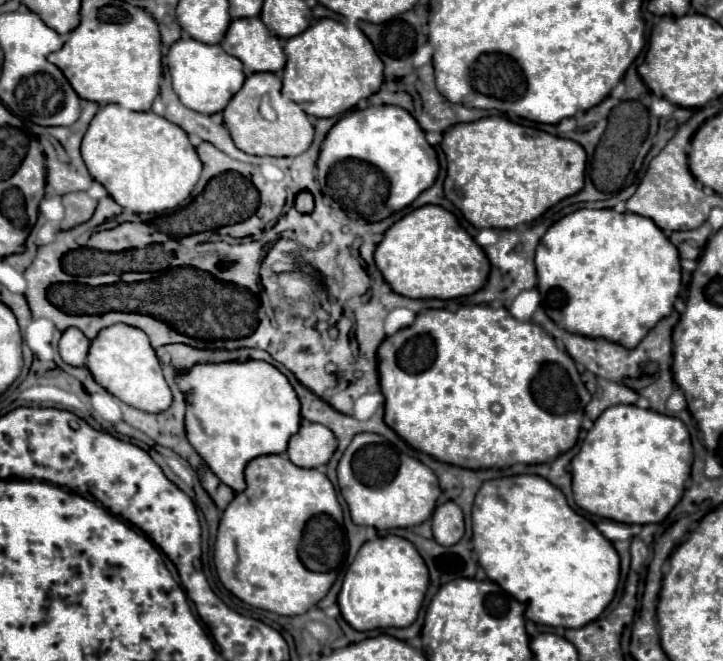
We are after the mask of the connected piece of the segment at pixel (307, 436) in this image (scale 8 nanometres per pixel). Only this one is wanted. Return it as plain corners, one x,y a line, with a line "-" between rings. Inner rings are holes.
302,420
300,430
290,438
286,454
300,468
320,468
328,464
336,446
334,434
324,424

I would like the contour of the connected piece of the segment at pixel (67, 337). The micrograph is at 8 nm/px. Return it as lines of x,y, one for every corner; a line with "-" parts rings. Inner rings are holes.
68,328
60,338
60,356
70,366
86,366
90,350
90,340
78,332
78,328

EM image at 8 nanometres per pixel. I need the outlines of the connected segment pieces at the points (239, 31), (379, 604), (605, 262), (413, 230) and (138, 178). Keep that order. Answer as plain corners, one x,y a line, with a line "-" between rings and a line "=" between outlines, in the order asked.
238,18
232,20
222,48
242,60
248,74
254,72
282,72
286,54
276,36
262,24
260,18
=
394,534
370,540
360,548
344,576
344,584
338,594
342,618
360,632
410,626
418,618
428,590
428,580
426,564
412,542
=
612,208
576,210
550,226
536,248
536,270
542,308
560,328
580,336
604,338
624,348
636,348
646,332
672,312
682,278
678,250
664,232
646,216
618,214
=
422,206
418,210
412,210
402,220
398,220
394,226
388,228
384,234
384,240
376,248
376,266
386,278
386,282
392,286
396,294
402,294
406,298
438,298
438,300
450,300
460,296
470,296
478,292
490,274
490,260
486,252
474,242
474,238
460,226
458,218
448,212
442,206
=
106,104
92,118
82,140
82,158
92,178
98,180
122,208
136,214
166,214
168,210
178,210
190,198
202,172
196,148
190,144
188,134
180,126
154,112
132,112
118,104

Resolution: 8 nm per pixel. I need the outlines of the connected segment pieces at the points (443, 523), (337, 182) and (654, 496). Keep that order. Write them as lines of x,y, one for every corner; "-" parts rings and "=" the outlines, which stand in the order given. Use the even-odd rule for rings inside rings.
452,500
440,504
432,514
432,532
434,540
442,546
456,544
464,534
464,516
458,504
=
368,106
363,110
346,112
328,132
318,156
318,180
322,186
322,194
336,200
346,212
358,214
368,222
384,220
394,212
400,212
410,206
420,196
420,192
428,190
434,184
438,170
440,164
436,150
426,142
424,130
414,120
414,116
400,106
-
364,164
374,166
378,170
362,170
=
614,406
600,414
594,428
588,430
580,452
572,460
572,490
576,504
590,514
606,514
602,518
624,524
652,524
662,522
670,510
680,502
684,484
690,476
692,444
690,434
680,418
666,416
656,410
638,406

